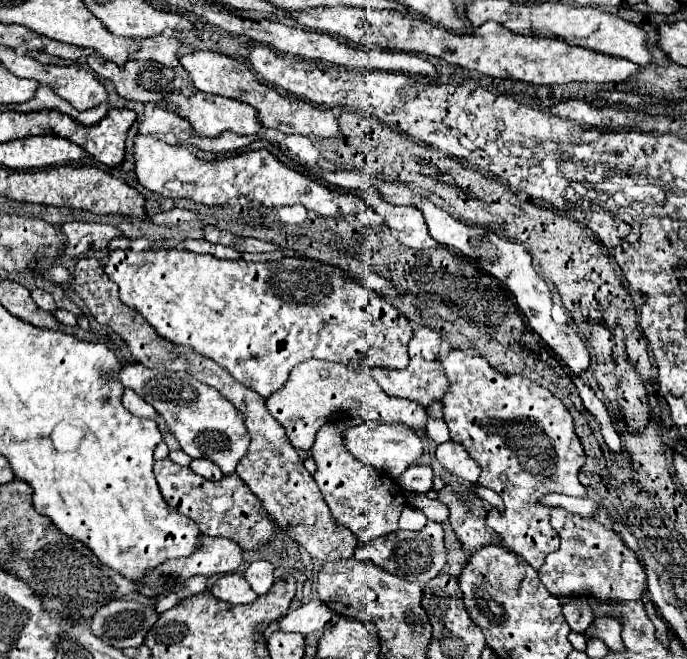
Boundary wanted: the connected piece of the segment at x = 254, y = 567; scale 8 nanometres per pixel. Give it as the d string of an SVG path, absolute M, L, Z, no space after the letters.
M256 560L256 562L252 562L248 568L246 568L246 572L244 572L244 578L250 582L250 586L252 586L252 590L258 594L258 596L262 596L262 594L266 594L270 588L272 588L272 584L274 584L274 566L272 566L272 562L268 562L268 560Z

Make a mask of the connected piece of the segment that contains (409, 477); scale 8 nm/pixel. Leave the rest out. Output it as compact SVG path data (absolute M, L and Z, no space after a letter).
M410 466L400 478L398 478L398 484L408 490L408 492L428 492L432 490L432 468L430 466Z

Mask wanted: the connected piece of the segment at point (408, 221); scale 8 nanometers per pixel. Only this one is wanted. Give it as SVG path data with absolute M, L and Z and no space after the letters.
M376 188L362 190L358 192L362 200L384 218L384 224L392 230L398 232L398 238L404 246L416 248L416 250L426 250L426 248L436 248L436 240L428 234L426 220L420 210L412 206L392 206L386 204Z

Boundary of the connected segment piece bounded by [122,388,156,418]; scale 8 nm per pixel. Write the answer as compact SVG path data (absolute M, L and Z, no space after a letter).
M126 388L122 396L124 396L124 398L122 398L124 408L130 410L132 414L136 414L136 416L144 416L144 418L154 418L154 416L156 416L156 410L154 410L148 402L144 402L134 390Z

